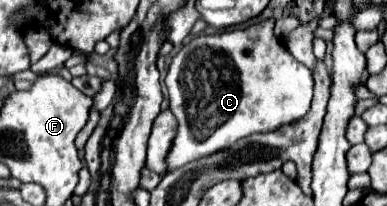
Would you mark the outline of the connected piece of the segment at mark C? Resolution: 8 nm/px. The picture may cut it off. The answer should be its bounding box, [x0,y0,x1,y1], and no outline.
[165,20,313,170]

